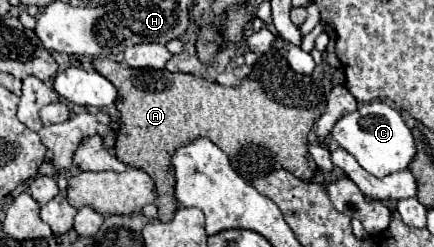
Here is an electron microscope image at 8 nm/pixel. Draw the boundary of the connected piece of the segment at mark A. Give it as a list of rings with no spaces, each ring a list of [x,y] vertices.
[[[270,49],[264,53],[248,79],[244,79],[236,87],[224,87],[214,81],[206,81],[202,77],[194,77],[188,73],[170,73],[166,69],[152,71],[152,69],[130,69],[122,67],[122,63],[110,61],[110,59],[94,59],[92,67],[110,79],[114,87],[118,89],[116,109],[120,113],[120,125],[116,131],[116,145],[114,155],[118,161],[146,171],[154,183],[156,183],[156,205],[158,205],[158,219],[170,221],[174,217],[174,211],[178,209],[176,197],[174,197],[174,175],[170,165],[170,155],[180,147],[186,145],[192,139],[208,137],[214,145],[218,145],[230,159],[232,167],[242,175],[246,181],[252,181],[256,177],[268,175],[274,169],[286,169],[294,177],[302,181],[310,181],[316,165],[312,161],[310,165],[310,153],[308,153],[308,133],[312,131],[314,123],[322,115],[326,107],[326,99],[318,83],[312,81],[308,75],[300,75],[290,69],[286,57],[278,53],[276,49]]]

